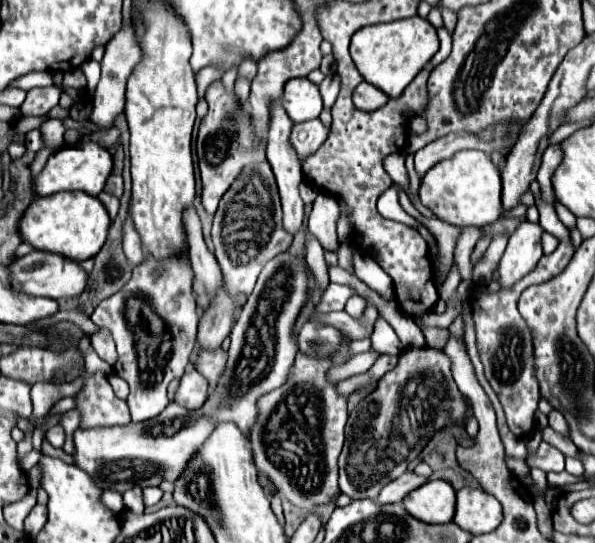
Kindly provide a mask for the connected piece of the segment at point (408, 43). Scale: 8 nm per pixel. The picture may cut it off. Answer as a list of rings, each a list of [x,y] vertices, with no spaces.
[[[412,16],[408,20],[394,20],[388,24],[372,24],[360,28],[352,36],[350,50],[364,80],[380,88],[390,98],[398,98],[426,66],[426,62],[430,62],[432,56],[438,52],[438,34],[428,20]]]

